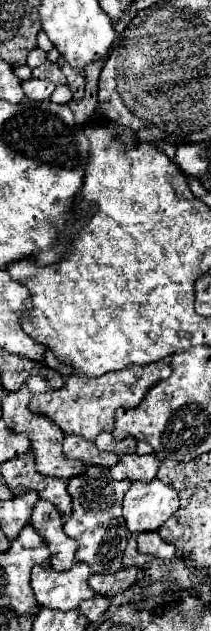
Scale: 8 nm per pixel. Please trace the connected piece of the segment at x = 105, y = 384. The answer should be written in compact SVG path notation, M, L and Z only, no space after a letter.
M166 357L152 365L130 365L130 367L124 367L122 371L112 371L112 373L106 373L96 379L88 379L84 375L74 373L74 375L66 377L66 383L60 391L52 391L50 385L42 377L34 375L34 377L26 379L26 387L32 393L30 411L36 415L48 415L50 421L56 423L64 433L78 435L78 437L94 443L98 433L114 431L114 423L116 423L114 415L118 409L138 407L142 397L146 395L146 391L154 383L170 377L170 373L172 373L170 357Z

